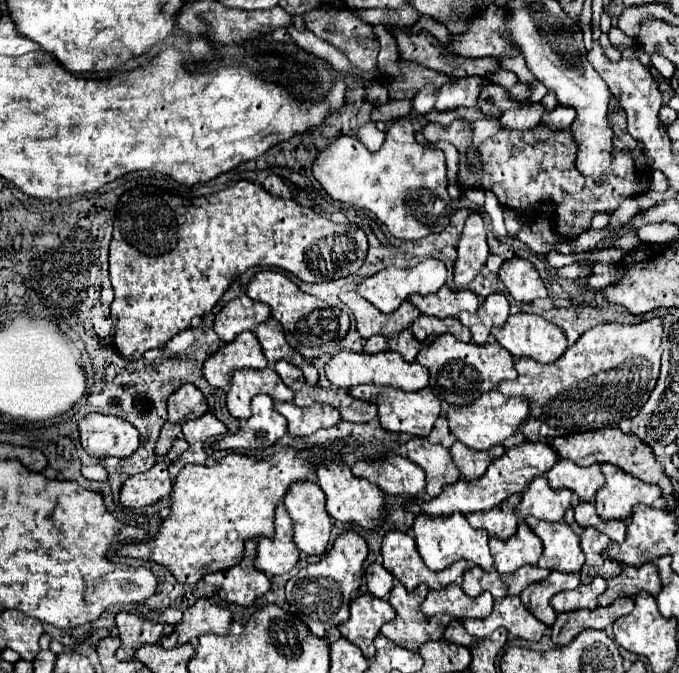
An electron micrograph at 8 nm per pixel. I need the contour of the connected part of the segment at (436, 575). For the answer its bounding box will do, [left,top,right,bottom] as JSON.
[381,530,467,592]

